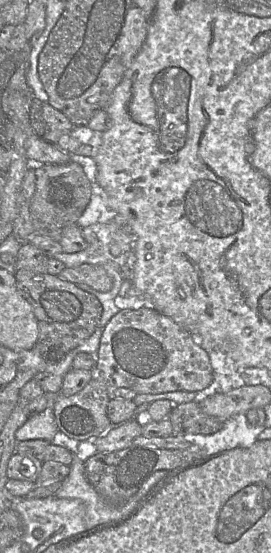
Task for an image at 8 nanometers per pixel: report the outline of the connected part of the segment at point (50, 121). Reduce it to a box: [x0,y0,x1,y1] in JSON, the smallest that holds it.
[30,97,74,144]

